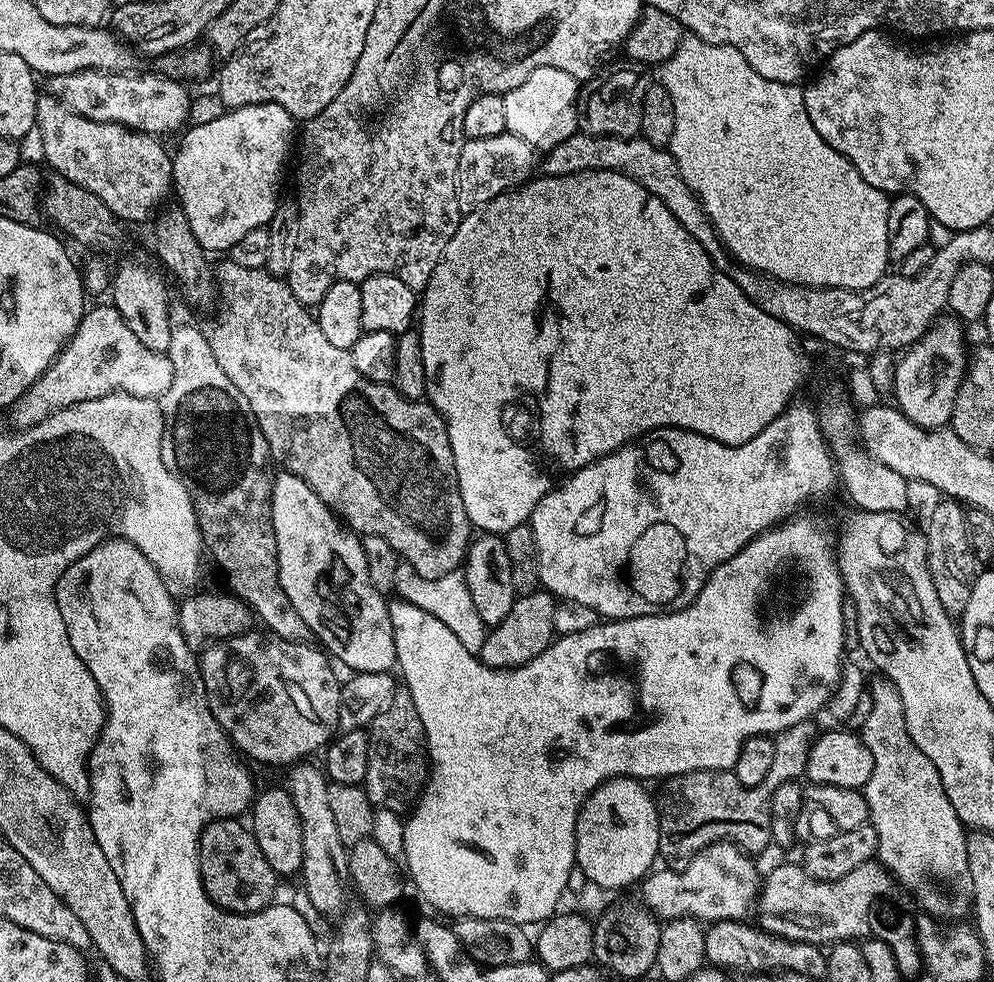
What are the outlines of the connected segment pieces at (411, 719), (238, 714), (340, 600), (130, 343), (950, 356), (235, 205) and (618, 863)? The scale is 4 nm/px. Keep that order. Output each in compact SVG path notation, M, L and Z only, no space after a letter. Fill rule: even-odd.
M398 690L394 694L390 706L386 706L386 710L382 710L382 714L378 714L378 718L374 718L371 722L370 758L362 787L368 800L376 808L385 808L404 814L419 800L420 793L423 792L424 786L428 782L429 771L428 739L424 733L422 718L418 718L418 706L414 706L414 698L410 698L408 691Z
M253 630L244 633L243 636L235 636L229 640L217 640L208 645L199 653L198 663L200 666L200 677L204 679L204 685L208 691L208 705L214 714L221 730L228 735L229 740L241 753L245 752L252 760L257 760L260 764L284 764L291 766L303 761L311 752L316 752L325 747L337 735L338 732L338 706L340 705L341 681L336 681L336 672L332 669L333 661L319 647L308 642L297 642L295 640L281 640L271 634L259 636L259 631Z
M283 470L277 471L272 481L272 521L278 546L276 561L280 567L280 585L282 590L286 590L286 598L294 602L294 610L302 614L302 622L306 622L309 633L320 639L319 647L329 657L337 661L340 659L346 667L352 668L348 670L353 673L392 672L396 668L396 651L388 600L378 590L374 590L370 582L363 539L345 526L335 512L330 511L326 502L314 494L305 480Z
M104 302L97 308L89 307L80 319L72 339L65 344L56 361L32 383L27 392L12 405L13 425L37 424L61 408L74 408L78 402L97 400L111 392L125 392L151 400L170 390L172 363L167 354L142 346L134 330L124 324L122 314Z
M937 319L920 340L906 349L901 355L904 357L895 361L895 372L890 389L891 395L896 395L894 404L895 407L900 409L901 414L908 418L910 422L917 424L918 427L929 430L945 427L951 421L956 395L961 382L964 381L964 374L968 370L970 359L970 348L964 345L964 332L960 329L963 327L955 319L944 319Z
M247 104L241 108L226 110L220 118L214 122L206 122L189 127L184 137L180 140L180 149L174 152L172 156L172 183L174 185L174 196L177 196L179 207L183 208L184 213L188 216L190 222L190 230L194 230L194 234L198 238L198 242L203 246L205 253L212 252L227 253L234 246L234 242L239 242L246 234L250 234L250 230L258 230L267 226L272 215L276 213L278 205L278 197L280 192L280 175L284 172L284 163L288 160L288 151L292 148L292 131L298 128L297 121L292 119L292 115L286 110L282 110L282 106L277 104Z
M619 776L613 780L607 780L605 784L599 784L584 800L584 805L580 807L580 813L576 819L576 867L586 874L589 885L597 884L600 888L628 888L631 884L639 885L653 871L652 863L660 856L660 810L657 801L647 792L645 785L639 780L632 779L631 776Z

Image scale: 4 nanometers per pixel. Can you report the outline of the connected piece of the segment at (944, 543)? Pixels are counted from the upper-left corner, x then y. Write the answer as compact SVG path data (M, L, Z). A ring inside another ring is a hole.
M941 498L934 514L930 514L926 521L923 534L928 543L928 565L930 578L934 578L934 591L938 593L938 599L948 615L959 618L966 610L966 602L970 602L970 590L974 590L978 575L978 561L970 546L970 534L966 526L965 505L951 498Z

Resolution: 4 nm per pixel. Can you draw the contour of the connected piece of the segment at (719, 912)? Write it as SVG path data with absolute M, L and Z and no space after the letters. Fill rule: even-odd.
M709 842L701 852L697 852L683 865L681 872L672 868L653 871L643 881L644 900L649 912L661 921L677 920L683 916L693 916L701 922L715 922L717 920L744 920L747 912L753 911L762 887L762 872L756 869L751 855L744 849L727 842Z

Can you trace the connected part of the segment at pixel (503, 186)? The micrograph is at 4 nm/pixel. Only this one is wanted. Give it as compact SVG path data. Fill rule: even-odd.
M505 130L494 138L474 138L465 139L462 150L458 154L458 166L456 167L456 197L461 213L467 214L488 204L494 198L498 198L503 192L511 192L514 188L519 188L521 184L528 183L533 179L534 171L532 167L538 164L538 152L530 146L530 142L522 142L514 134Z

